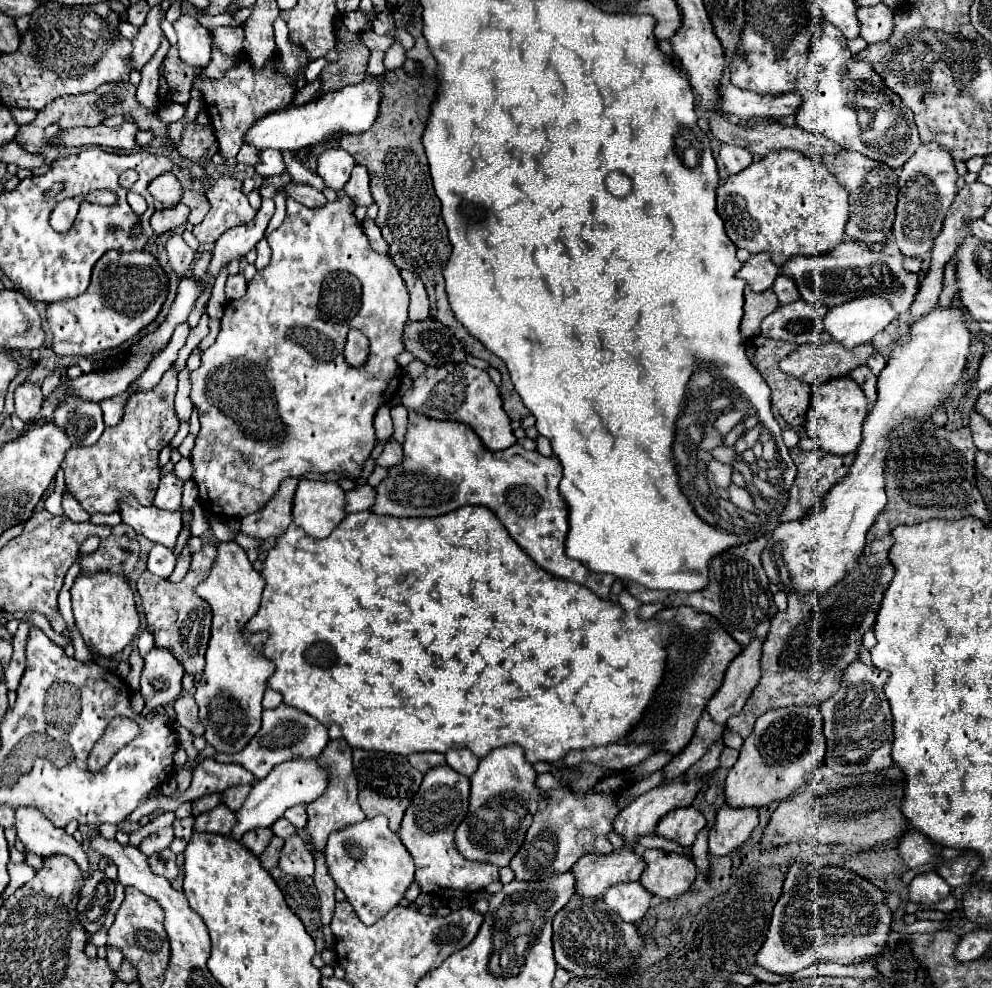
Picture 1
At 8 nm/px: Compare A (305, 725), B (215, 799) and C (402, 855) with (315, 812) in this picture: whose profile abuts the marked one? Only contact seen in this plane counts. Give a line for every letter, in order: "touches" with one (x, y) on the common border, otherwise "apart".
A: touches (324, 749)
B: apart
C: touches (340, 829)

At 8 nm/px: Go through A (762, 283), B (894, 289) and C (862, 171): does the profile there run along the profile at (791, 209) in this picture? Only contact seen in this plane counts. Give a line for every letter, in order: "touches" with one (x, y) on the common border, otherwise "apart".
A: touches (770, 256)
B: touches (813, 255)
C: touches (843, 187)

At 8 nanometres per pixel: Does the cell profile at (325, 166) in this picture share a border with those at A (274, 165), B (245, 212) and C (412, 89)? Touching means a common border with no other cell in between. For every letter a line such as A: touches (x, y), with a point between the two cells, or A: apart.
A: apart
B: apart
C: touches (349, 153)

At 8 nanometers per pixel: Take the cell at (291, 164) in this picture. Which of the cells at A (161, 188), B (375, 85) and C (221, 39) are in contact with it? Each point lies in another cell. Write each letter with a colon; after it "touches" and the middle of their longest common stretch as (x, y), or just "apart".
A: apart
B: touches (289, 151)
C: apart

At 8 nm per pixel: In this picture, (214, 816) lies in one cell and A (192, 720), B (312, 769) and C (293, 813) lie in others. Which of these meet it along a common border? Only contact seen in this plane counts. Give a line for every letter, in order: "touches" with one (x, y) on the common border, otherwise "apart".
A: apart
B: touches (234, 825)
C: apart

